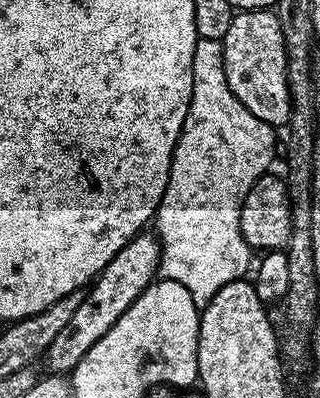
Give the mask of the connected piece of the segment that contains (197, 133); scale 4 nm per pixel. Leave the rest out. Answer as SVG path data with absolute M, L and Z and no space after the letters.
M199 37L196 43L196 51L192 55L192 99L188 107L188 115L184 119L184 127L180 131L178 142L174 148L174 154L172 155L170 174L168 175L168 187L160 199L158 212L156 214L156 226L158 225L158 229L156 228L156 236L158 242L162 245L158 272L165 280L180 283L180 287L184 287L184 291L188 291L188 295L192 295L192 299L199 307L206 306L216 295L216 291L220 291L220 287L224 287L233 281L241 281L251 272L252 261L250 265L250 256L252 256L252 250L240 231L240 215L242 214L244 199L248 195L248 191L252 191L254 184L262 177L267 176L269 169L266 168L274 161L274 141L276 145L275 126L264 123L264 119L256 119L256 115L252 115L252 111L248 111L248 107L244 107L244 103L240 103L240 99L232 93L232 87L228 85L228 79L224 75L222 42L216 39L204 39L203 37Z

